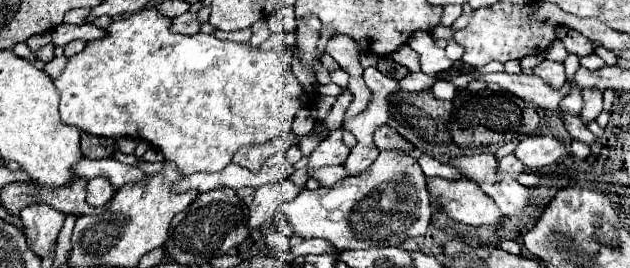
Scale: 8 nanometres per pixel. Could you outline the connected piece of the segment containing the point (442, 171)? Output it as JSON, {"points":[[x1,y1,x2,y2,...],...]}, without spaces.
{"points":[[427,154,421,156,418,162,427,178,441,177,453,181,462,178,462,175,454,167,441,164]]}

